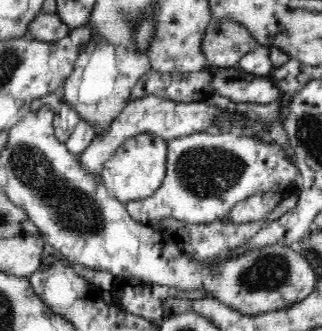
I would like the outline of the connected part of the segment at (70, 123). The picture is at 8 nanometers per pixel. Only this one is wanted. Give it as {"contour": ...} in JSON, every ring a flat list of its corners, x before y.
{"contour":[[64,84,60,85,50,96,40,97,31,103,31,111,38,111,46,106,55,113,53,120,54,133,63,143,74,132,81,121,78,112,64,99]]}

